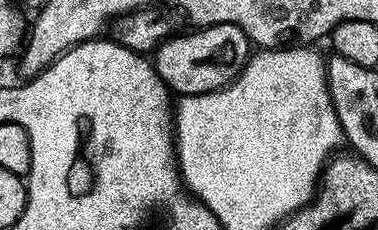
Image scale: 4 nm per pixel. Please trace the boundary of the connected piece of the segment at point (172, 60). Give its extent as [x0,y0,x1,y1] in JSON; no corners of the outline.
[152,24,252,95]

